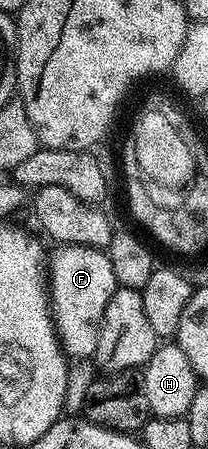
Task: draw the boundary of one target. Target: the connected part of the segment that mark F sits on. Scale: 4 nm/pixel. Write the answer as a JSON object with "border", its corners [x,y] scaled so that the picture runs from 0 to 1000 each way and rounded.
{"border":[[[303,546],[236,586],[236,659],[288,766],[341,800],[452,797],[505,684],[563,641],[543,586],[490,555]]]}

